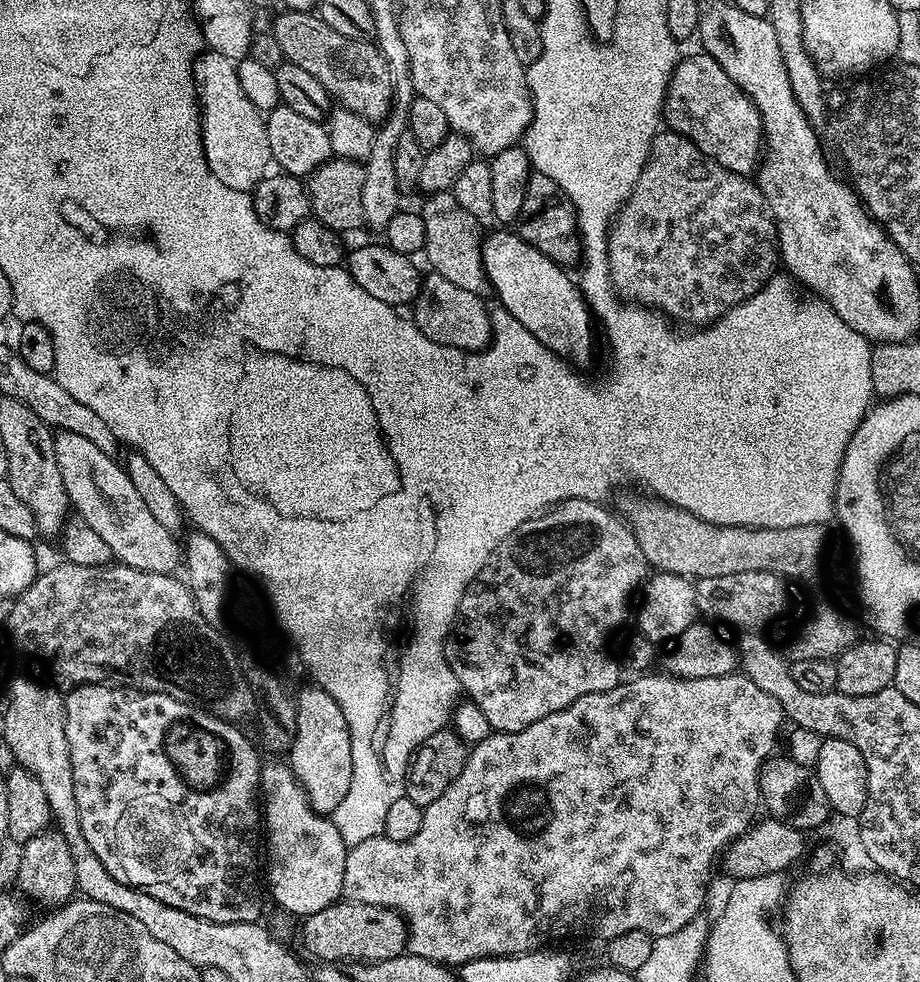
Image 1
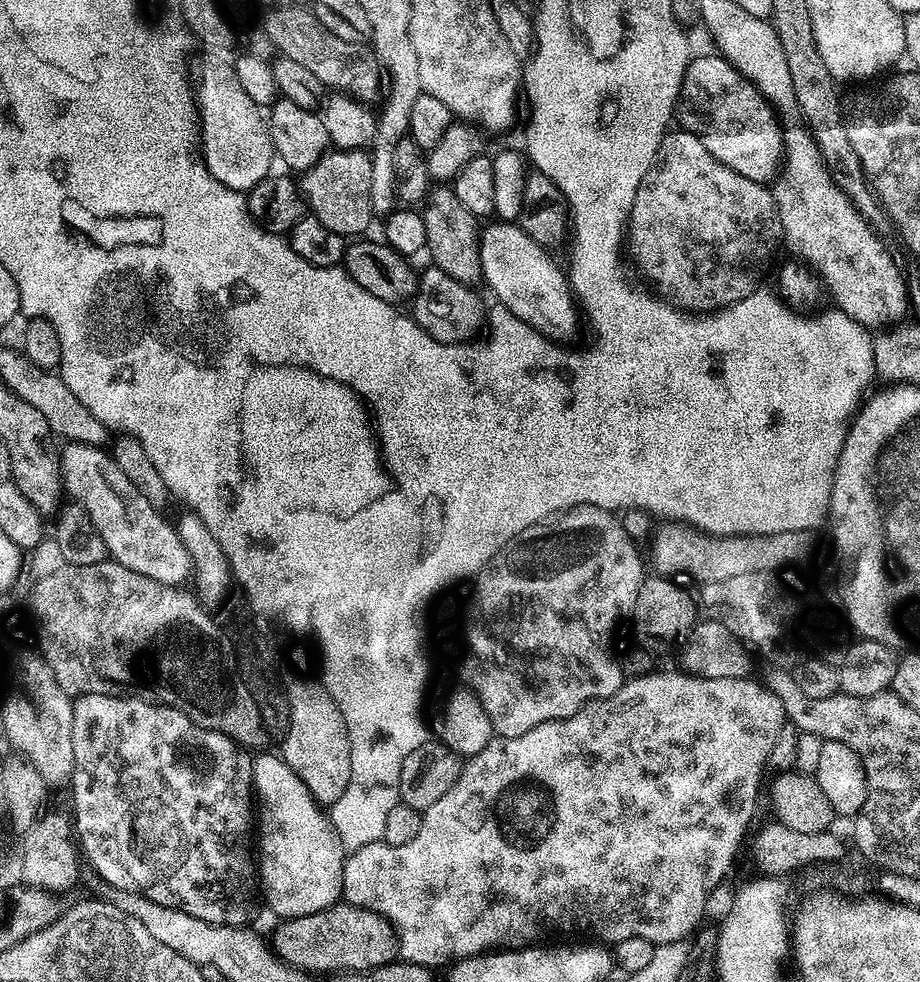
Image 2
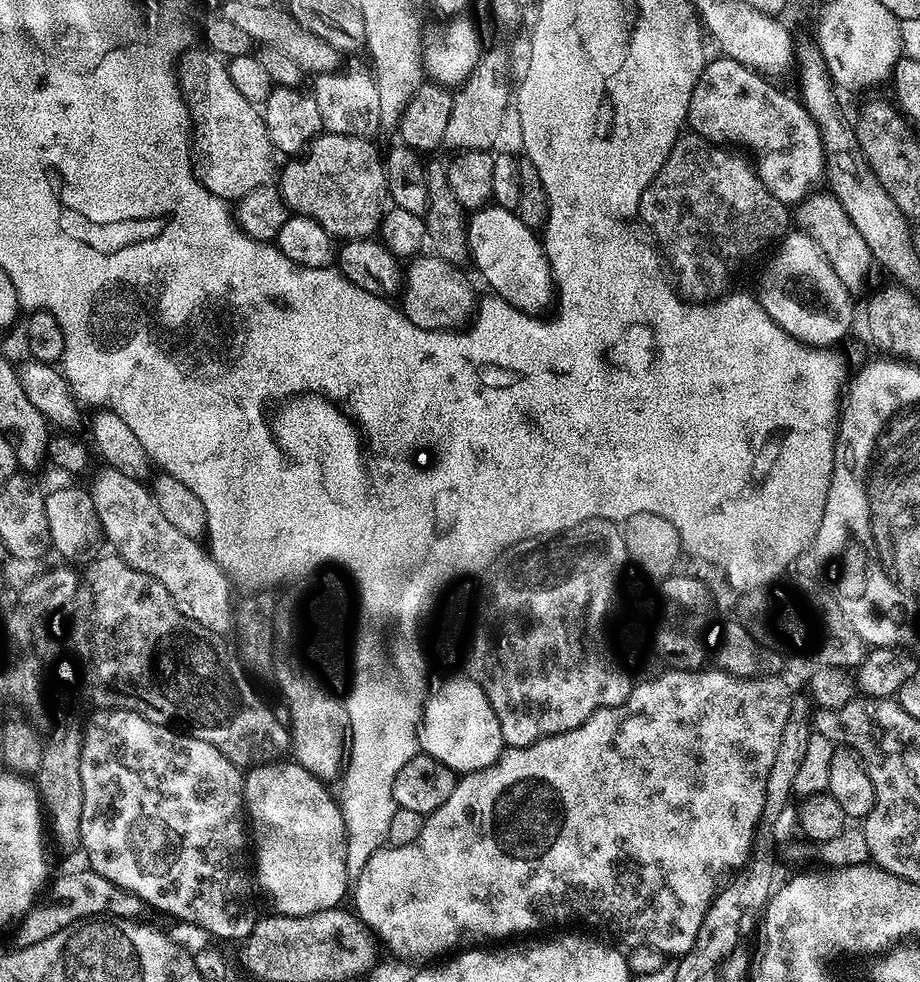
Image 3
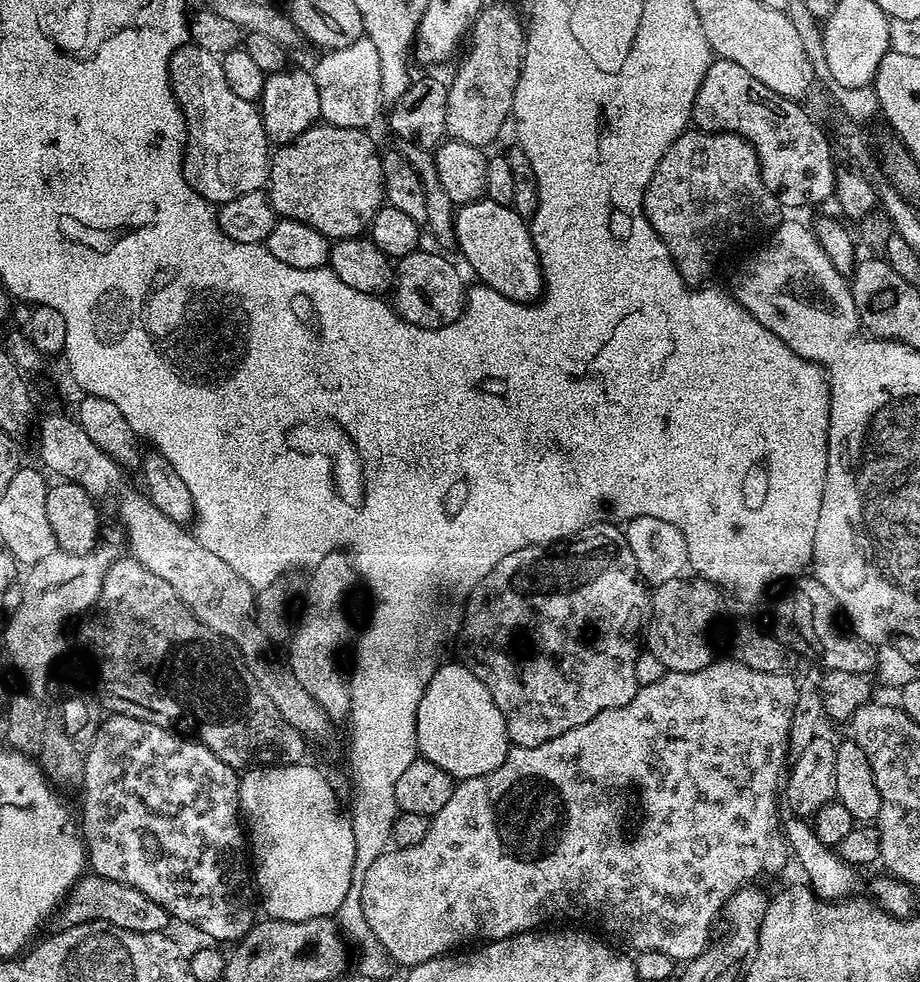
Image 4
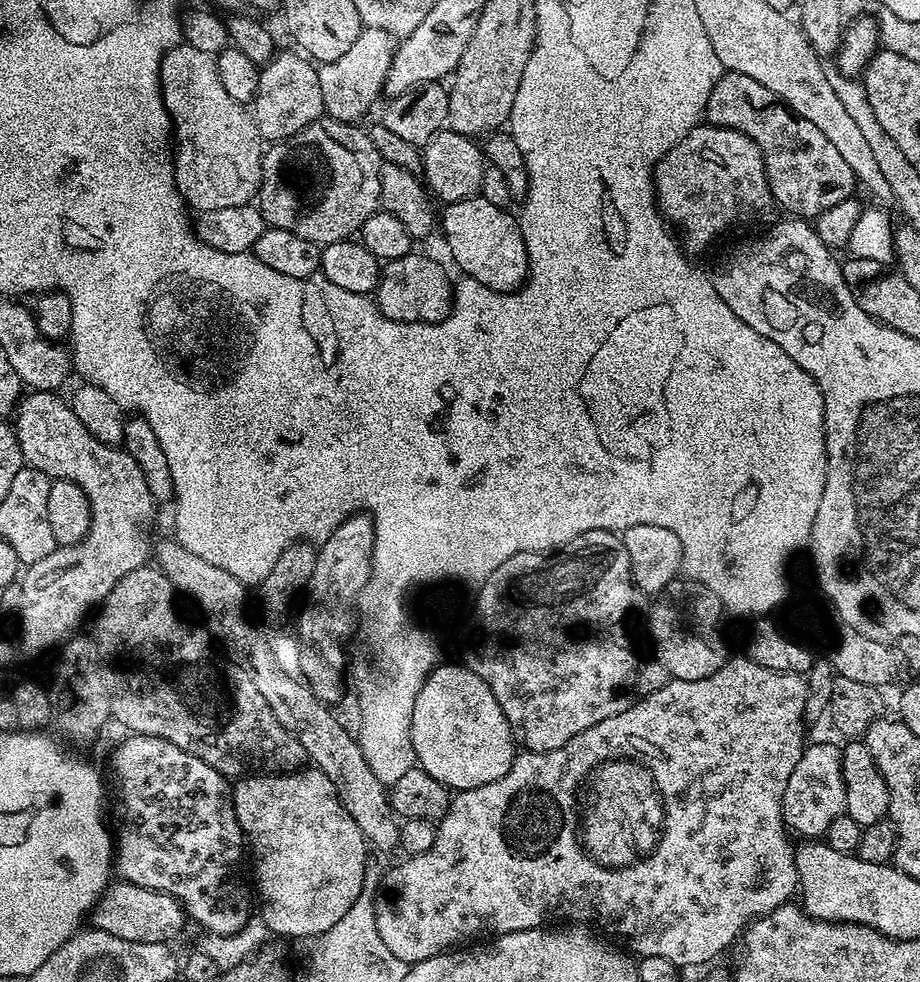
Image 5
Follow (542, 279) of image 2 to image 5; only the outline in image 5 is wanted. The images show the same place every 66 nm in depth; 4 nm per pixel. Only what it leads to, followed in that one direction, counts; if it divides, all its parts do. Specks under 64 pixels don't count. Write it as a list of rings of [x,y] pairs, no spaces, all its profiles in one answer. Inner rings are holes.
[[[479,194],[471,196],[468,200],[459,200],[453,204],[448,204],[445,209],[444,216],[442,212],[442,228],[444,224],[444,240],[448,243],[448,252],[452,255],[453,262],[456,263],[457,266],[460,267],[470,279],[477,280],[477,282],[480,283],[477,285],[479,285],[481,289],[489,292],[515,292],[517,288],[521,287],[524,281],[528,279],[528,255],[526,254],[526,242],[520,233],[519,219],[517,219],[513,213],[511,216],[511,211],[494,206],[494,202],[486,202],[484,197]]]

